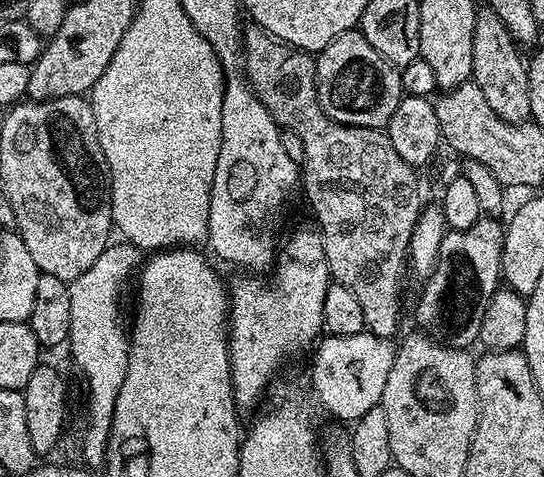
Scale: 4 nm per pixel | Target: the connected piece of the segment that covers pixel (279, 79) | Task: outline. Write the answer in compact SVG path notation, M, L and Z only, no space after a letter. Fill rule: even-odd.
M252 23L244 26L243 44L245 77L259 103L267 107L281 129L293 129L303 139L305 197L317 216L316 224L327 251L330 278L355 295L363 310L368 332L377 337L396 338L397 324L401 321L401 272L405 269L405 252L413 241L413 228L421 213L421 193L417 190L414 166L399 159L399 151L391 147L391 139L385 129L344 125L332 121L325 114L317 98L317 62L314 54L288 45Z

